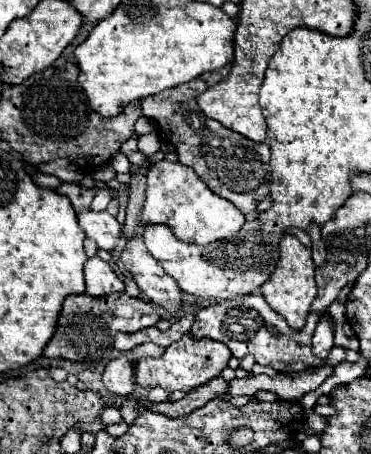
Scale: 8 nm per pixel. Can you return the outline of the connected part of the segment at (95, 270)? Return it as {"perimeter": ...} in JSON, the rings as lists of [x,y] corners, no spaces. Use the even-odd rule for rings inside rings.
{"perimeter":[[[93,256],[85,262],[85,282],[87,282],[87,294],[95,298],[125,290],[123,282],[117,278],[113,268],[99,256]]]}

